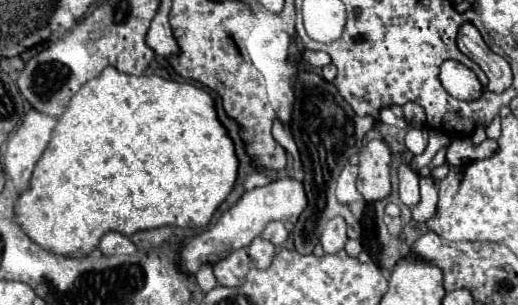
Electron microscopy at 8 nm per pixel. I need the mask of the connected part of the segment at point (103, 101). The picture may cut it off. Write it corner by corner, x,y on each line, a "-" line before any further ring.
107,66
97,78
85,82
79,92
71,98
65,114
57,120
57,126
51,134
49,146
43,152
41,160
37,162
31,178
31,188
25,190
25,194
19,194
17,198
17,222
21,222
21,228
27,232
31,240
35,240
41,248
53,252
53,254
73,254
73,256
85,256
91,254
101,236
109,230
117,230
125,236
133,236
139,230
159,228
159,226
179,226
179,228
201,228
207,226
213,218
219,204
231,194
235,182
237,182
237,170
239,170
239,158
235,154
235,144
231,136
227,134
225,126
217,118
215,110
215,98
205,92
203,88
197,88
191,82
175,82
165,80
157,74
151,76
131,76
123,74
113,66

